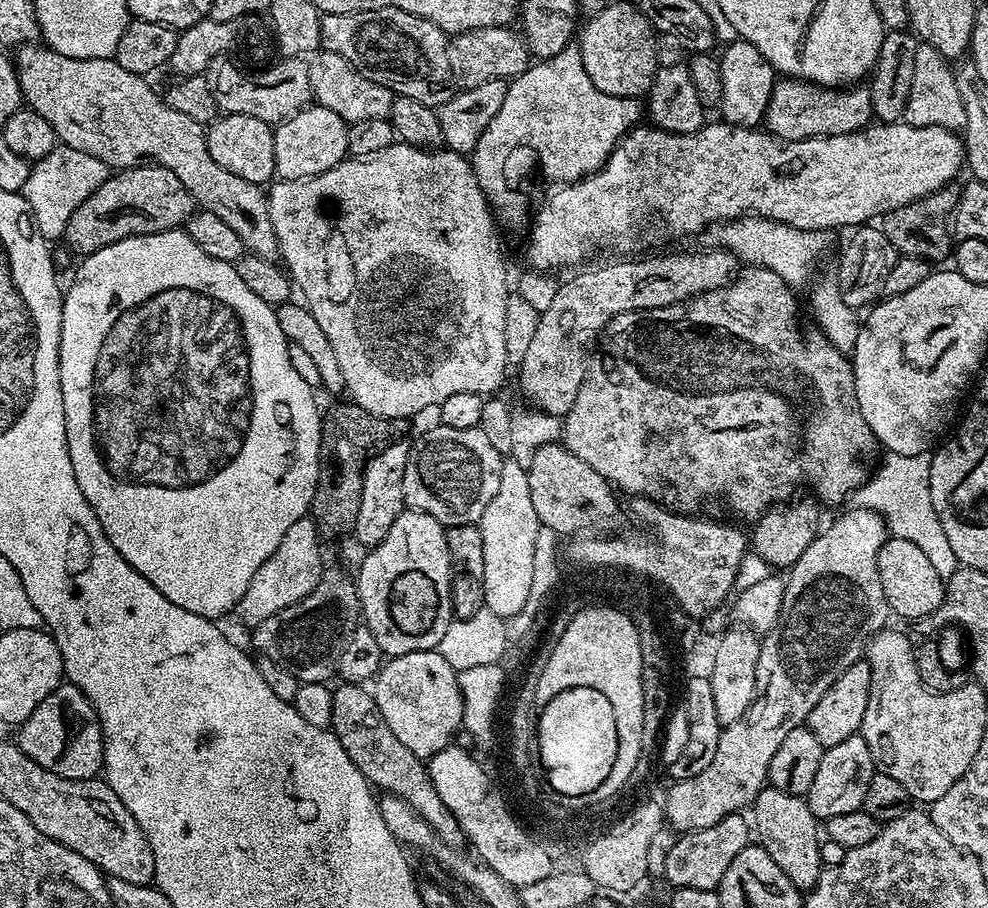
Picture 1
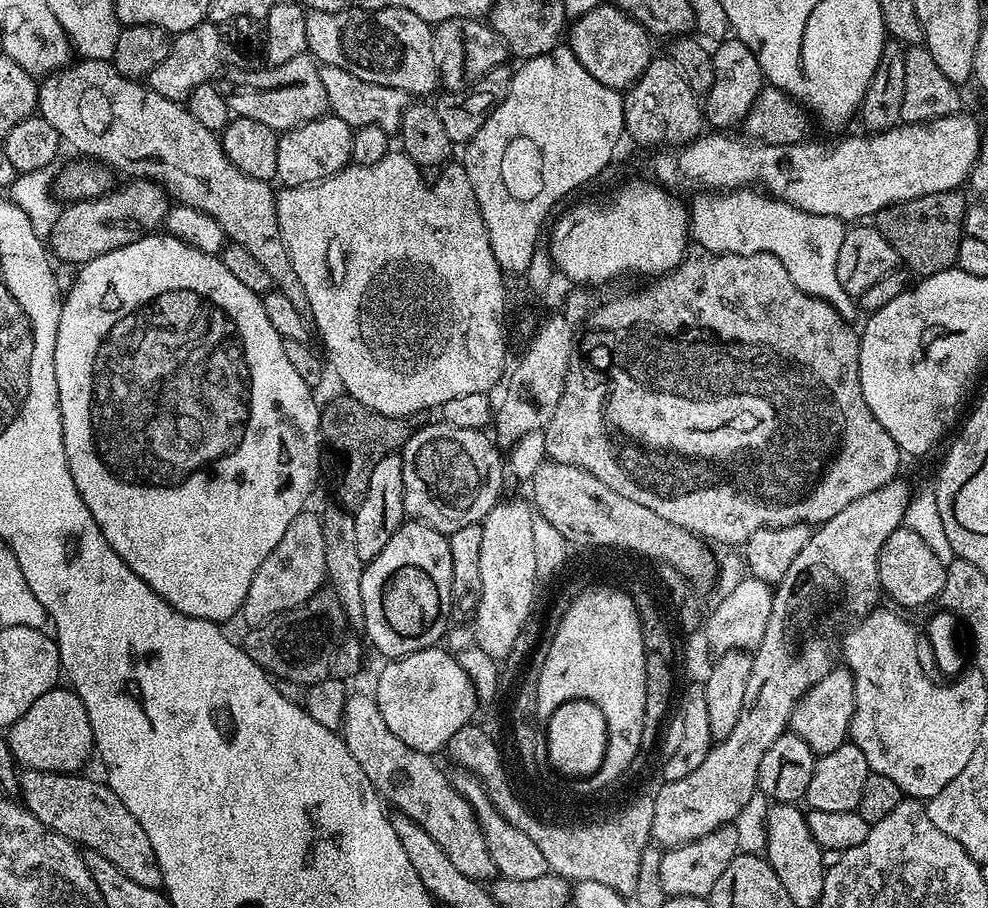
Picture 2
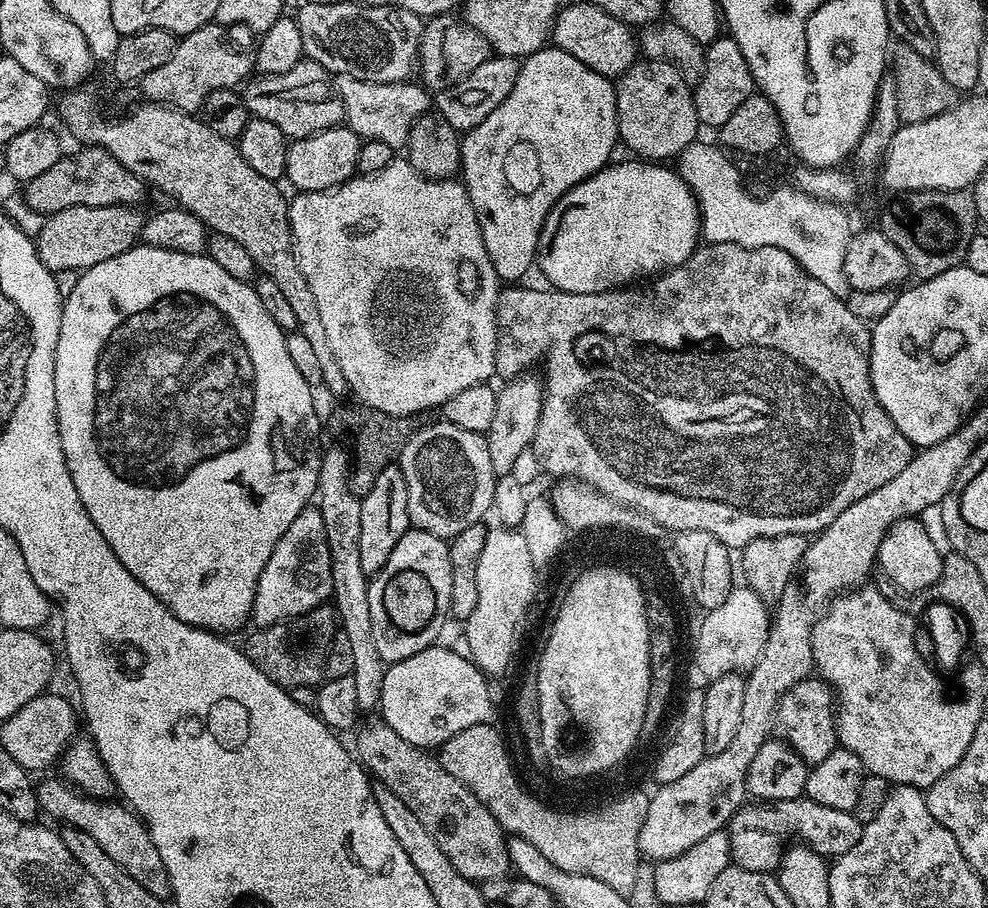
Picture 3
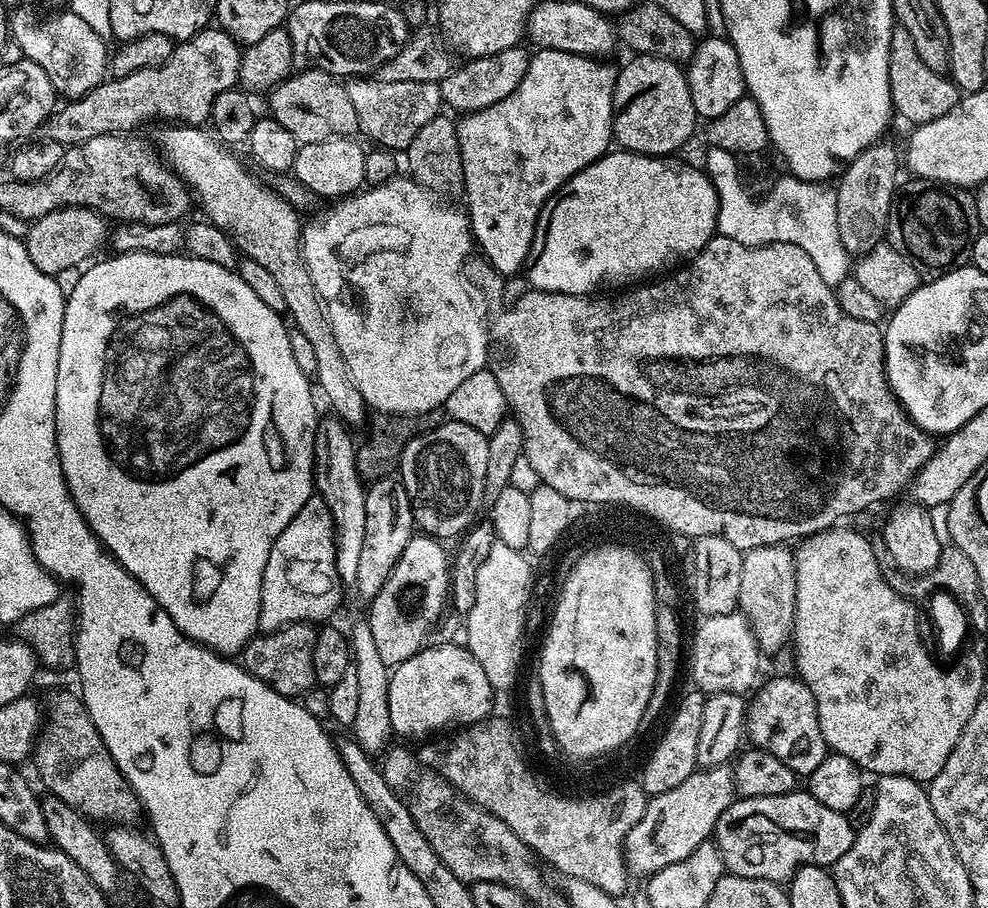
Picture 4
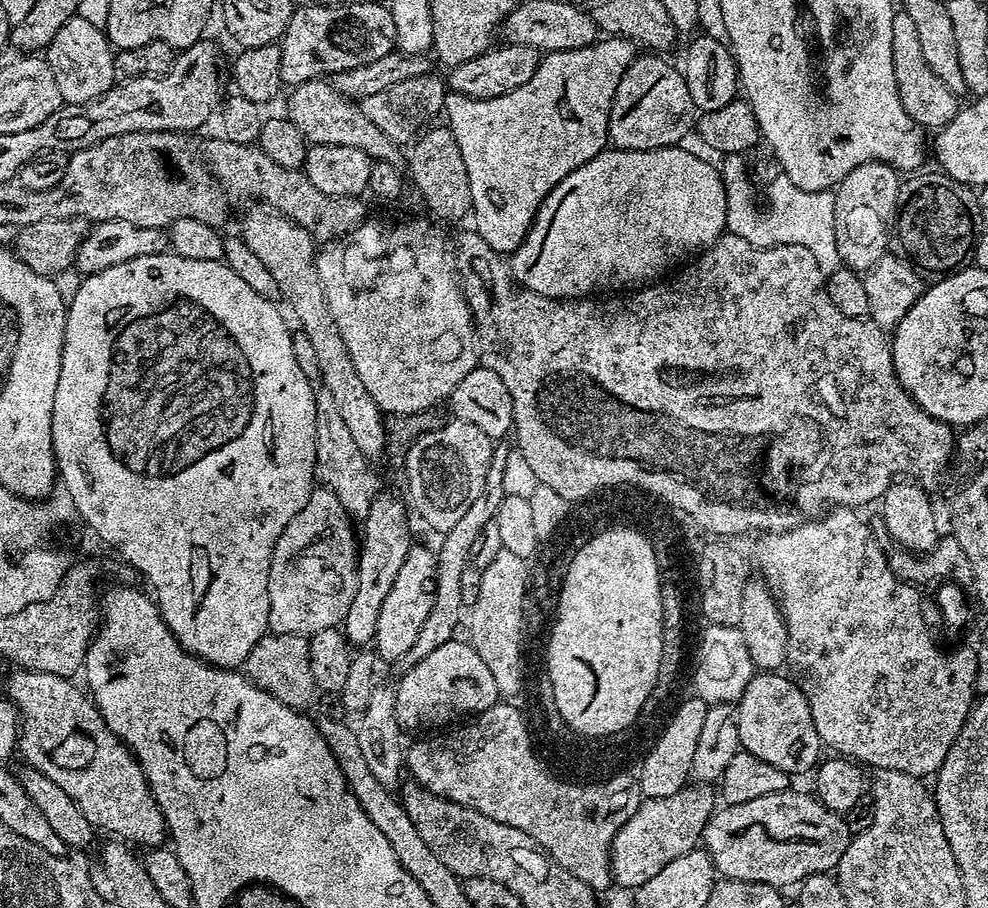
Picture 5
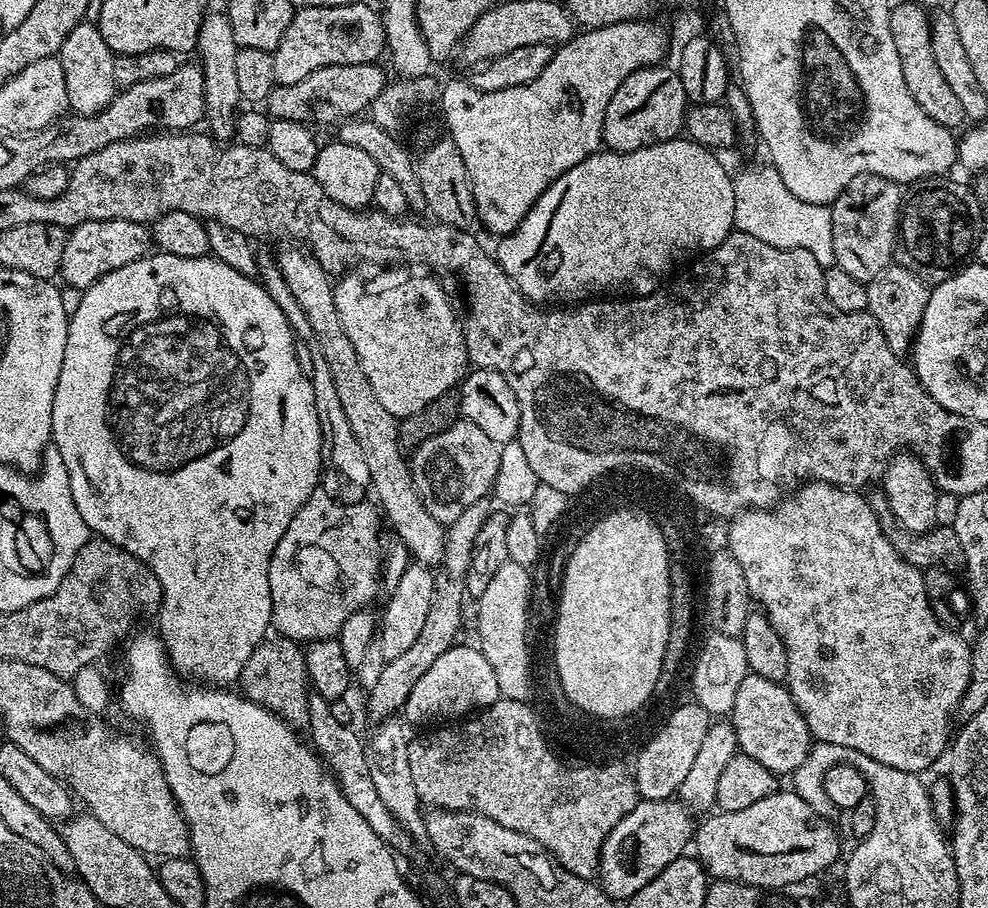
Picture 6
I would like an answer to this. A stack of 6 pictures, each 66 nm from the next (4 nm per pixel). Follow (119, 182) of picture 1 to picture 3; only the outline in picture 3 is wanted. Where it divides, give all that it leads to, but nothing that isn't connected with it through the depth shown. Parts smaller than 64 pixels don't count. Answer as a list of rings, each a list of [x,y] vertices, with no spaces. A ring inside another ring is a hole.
[[[115,204],[70,206],[66,210],[51,213],[35,238],[42,266],[46,266],[54,274],[79,274],[98,262],[106,262],[106,258],[118,258],[118,254],[137,247],[141,239],[146,216],[145,213],[140,213],[140,210],[136,206]]]

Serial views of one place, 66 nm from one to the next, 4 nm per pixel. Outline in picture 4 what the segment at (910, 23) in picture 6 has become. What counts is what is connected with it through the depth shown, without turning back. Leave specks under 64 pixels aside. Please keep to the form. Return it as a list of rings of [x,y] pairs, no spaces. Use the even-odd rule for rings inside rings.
[[[899,26],[893,27],[890,38],[890,98],[895,115],[900,116],[908,126],[934,122],[942,118],[960,101],[961,91],[952,83],[945,73],[930,70],[926,62],[922,62],[910,34]]]

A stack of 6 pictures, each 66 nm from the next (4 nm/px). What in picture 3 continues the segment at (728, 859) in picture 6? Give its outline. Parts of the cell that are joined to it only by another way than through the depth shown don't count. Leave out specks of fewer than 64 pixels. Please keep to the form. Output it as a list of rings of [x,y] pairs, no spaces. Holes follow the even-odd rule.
[[[807,798],[748,802],[732,815],[726,825],[735,867],[771,873],[779,869],[780,859],[793,838],[807,844],[822,857],[835,858],[858,846],[863,829],[864,825],[858,822],[852,811],[834,810]]]

